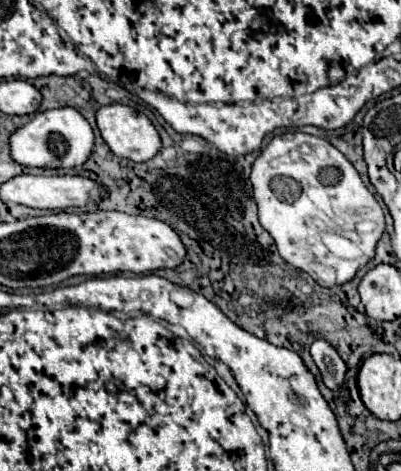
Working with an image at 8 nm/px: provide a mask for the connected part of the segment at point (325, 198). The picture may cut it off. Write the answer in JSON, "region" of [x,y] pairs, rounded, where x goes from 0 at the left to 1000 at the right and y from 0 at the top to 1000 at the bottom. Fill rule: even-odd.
{"region":[[[711,280],[686,289],[636,335],[626,391],[631,420],[646,442],[646,471],[681,501],[696,539],[736,569],[776,582],[791,603],[815,611],[860,603],[890,582],[900,565],[910,565],[930,548],[935,518],[960,488],[960,454],[935,416],[900,386],[885,352],[815,297],[756,280]],[[671,344],[701,348],[681,352]],[[820,510],[830,510],[835,518],[820,522]],[[850,514],[870,518],[875,527],[850,527]]]}

